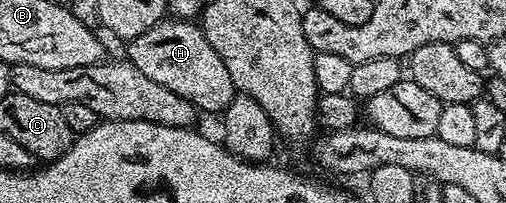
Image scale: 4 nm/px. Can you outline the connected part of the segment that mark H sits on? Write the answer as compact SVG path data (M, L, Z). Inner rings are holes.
M164 19L158 21L149 31L141 31L131 41L126 42L126 60L142 71L153 83L161 83L161 87L169 87L173 95L181 95L181 99L189 99L196 110L207 113L222 114L224 109L236 95L233 78L221 55L213 51L209 39L205 39L202 28L191 19Z

